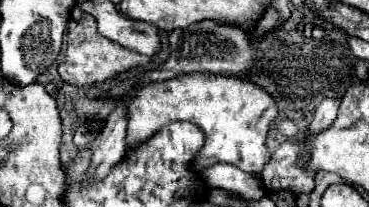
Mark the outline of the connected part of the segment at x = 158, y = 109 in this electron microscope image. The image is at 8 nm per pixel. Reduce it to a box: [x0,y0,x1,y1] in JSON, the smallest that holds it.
[121,73,279,173]

